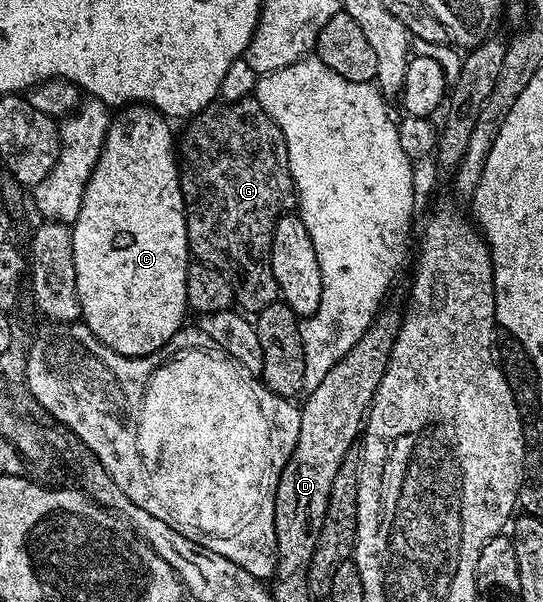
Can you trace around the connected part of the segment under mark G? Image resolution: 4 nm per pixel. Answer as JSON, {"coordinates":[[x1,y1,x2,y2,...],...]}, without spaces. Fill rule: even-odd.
{"coordinates":[[239,97,234,101,236,103,216,101,186,124,183,143,181,139,179,187,183,190,183,206,187,212,190,254,227,278,229,285,233,285,235,303,244,312,258,313,280,298,277,277,271,268,271,247,281,216,290,203,292,206,297,190,291,178,283,130,253,97]]}

